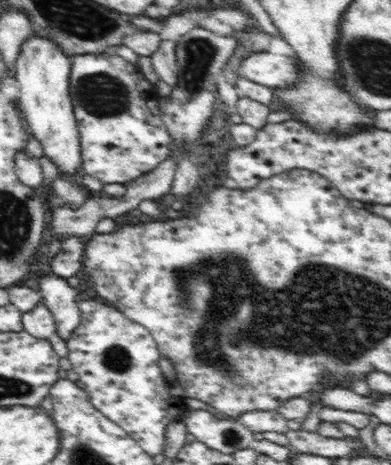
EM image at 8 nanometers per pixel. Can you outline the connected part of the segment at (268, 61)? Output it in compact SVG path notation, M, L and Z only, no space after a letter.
M268 51L252 53L237 70L240 76L270 89L291 88L299 82L298 72L294 57L282 57Z

